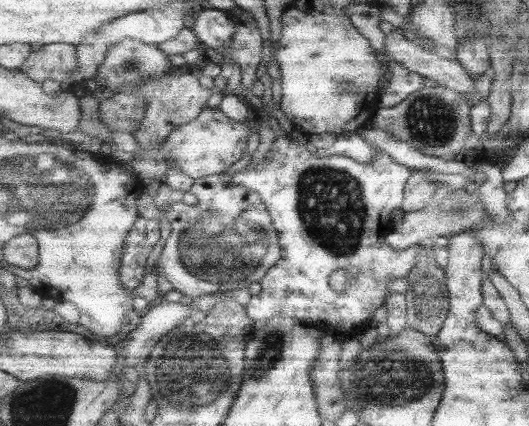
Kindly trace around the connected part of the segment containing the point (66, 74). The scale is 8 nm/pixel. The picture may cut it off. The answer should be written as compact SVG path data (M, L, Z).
M48 44L42 45L41 49L33 52L20 70L40 84L46 80L54 80L62 86L71 82L71 76L78 67L76 45Z

